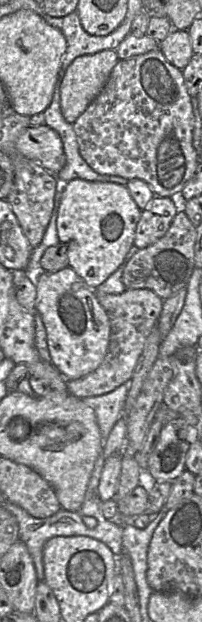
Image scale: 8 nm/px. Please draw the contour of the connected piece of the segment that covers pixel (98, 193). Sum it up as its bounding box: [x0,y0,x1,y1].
[56,178,141,288]

